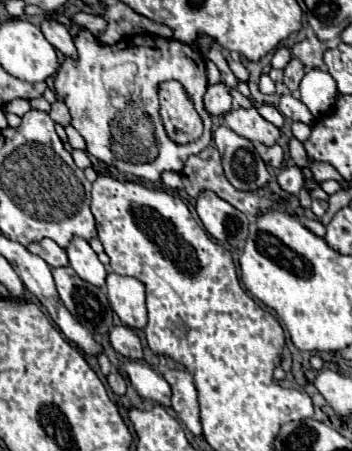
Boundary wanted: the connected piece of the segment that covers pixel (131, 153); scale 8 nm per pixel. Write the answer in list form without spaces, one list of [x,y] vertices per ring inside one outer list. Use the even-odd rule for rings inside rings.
[[[82,28],[74,38],[78,56],[76,60],[64,58],[60,70],[54,76],[54,90],[60,100],[66,102],[72,126],[80,132],[80,136],[86,140],[86,150],[94,158],[106,162],[108,166],[116,166],[124,174],[132,174],[138,178],[144,178],[148,182],[160,182],[160,174],[164,170],[180,172],[186,158],[190,154],[198,154],[212,142],[212,116],[204,112],[204,92],[208,88],[206,80],[206,62],[204,56],[174,38],[162,38],[152,34],[138,34],[132,38],[122,38],[118,44],[100,44],[94,34],[86,28]],[[120,62],[134,62],[136,64],[136,90],[128,96],[116,96],[110,98],[106,88],[102,86],[102,70],[112,68]],[[164,80],[178,80],[184,84],[186,92],[198,106],[198,114],[204,120],[204,136],[198,142],[192,144],[176,144],[172,142],[162,126],[160,114],[158,114],[158,84]],[[138,118],[148,118],[148,126],[154,130],[154,148],[152,148],[152,136],[148,128],[132,126]]]

